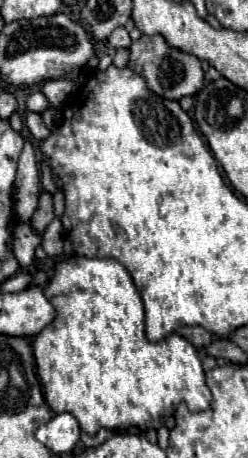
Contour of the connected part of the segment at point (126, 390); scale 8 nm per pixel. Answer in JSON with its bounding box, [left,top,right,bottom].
[34,256,212,436]

